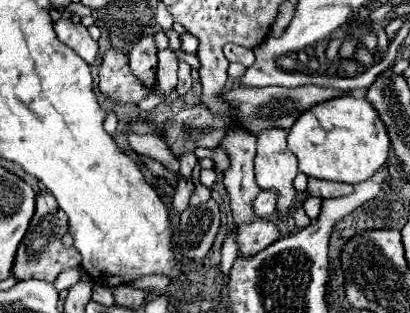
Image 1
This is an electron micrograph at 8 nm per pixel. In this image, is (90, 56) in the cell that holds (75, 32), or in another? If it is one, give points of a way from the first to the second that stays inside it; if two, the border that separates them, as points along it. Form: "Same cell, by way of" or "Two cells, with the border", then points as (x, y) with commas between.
Same cell, by way of (83, 44)

